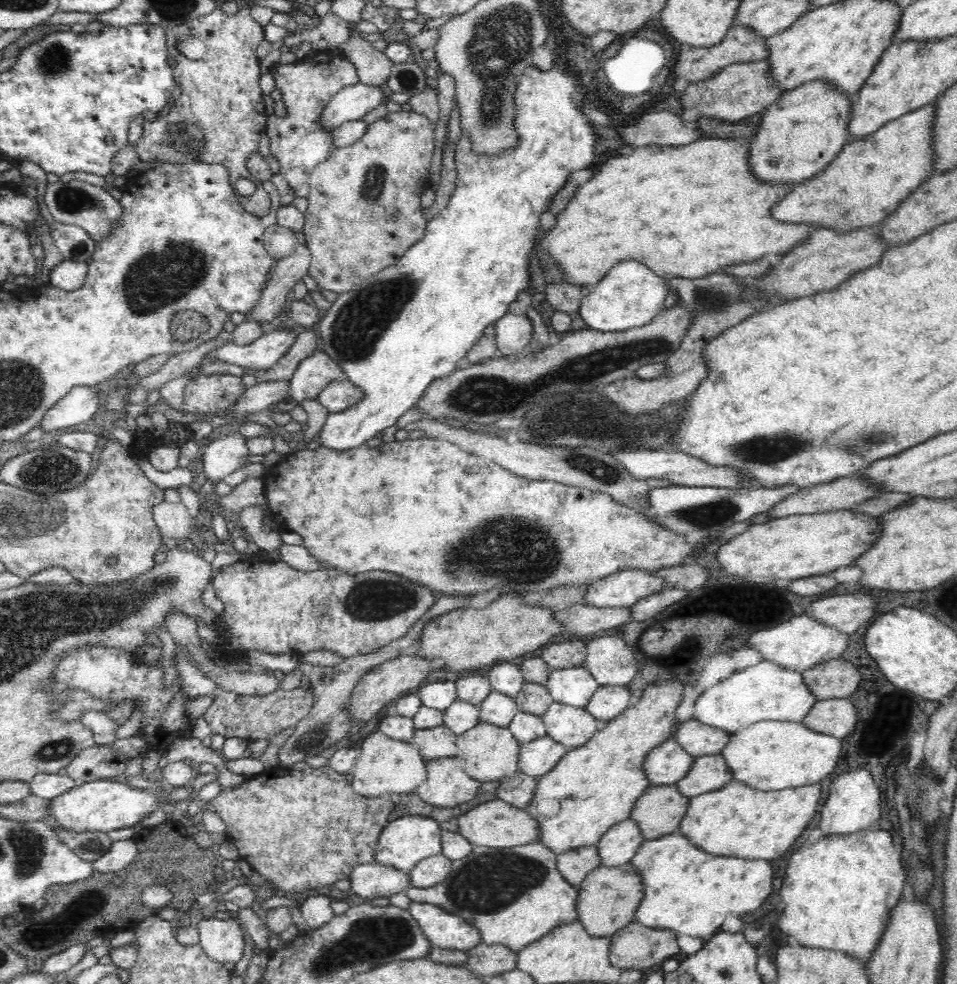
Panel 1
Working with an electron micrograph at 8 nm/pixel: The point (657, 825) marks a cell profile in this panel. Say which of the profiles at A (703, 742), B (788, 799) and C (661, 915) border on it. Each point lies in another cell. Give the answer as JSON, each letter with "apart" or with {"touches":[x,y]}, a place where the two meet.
{"A":"apart","B":{"touches":[684,815]},"C":{"touches":[661,835]}}

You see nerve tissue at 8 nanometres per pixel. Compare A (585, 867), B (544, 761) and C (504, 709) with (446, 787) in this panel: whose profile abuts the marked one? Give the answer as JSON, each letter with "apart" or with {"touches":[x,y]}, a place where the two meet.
{"A":"apart","B":"apart","C":"apart"}

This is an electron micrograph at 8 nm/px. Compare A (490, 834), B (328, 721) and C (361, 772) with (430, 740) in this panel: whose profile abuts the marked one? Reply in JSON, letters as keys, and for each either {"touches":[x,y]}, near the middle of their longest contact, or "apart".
{"A":"apart","B":"apart","C":{"touches":[418,750]}}

